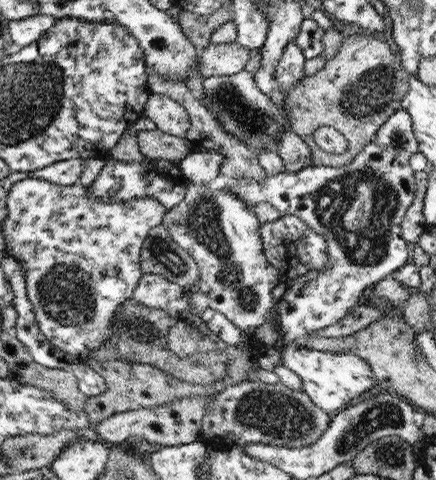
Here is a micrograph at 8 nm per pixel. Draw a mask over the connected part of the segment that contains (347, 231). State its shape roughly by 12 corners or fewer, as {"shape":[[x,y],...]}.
{"shape":[[402,109],[348,166],[229,191],[297,215],[323,271],[273,289],[282,343],[349,314],[411,261],[420,151]]}

